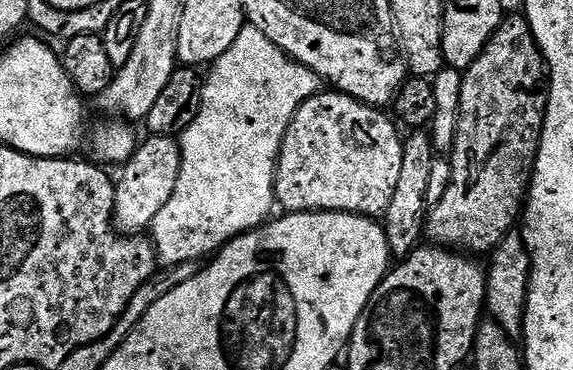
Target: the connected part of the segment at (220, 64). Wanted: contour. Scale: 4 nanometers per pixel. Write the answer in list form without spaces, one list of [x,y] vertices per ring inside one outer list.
[[[244,25],[241,33],[237,33],[237,41],[210,64],[208,71],[211,72],[199,91],[199,112],[184,129],[183,140],[177,143],[180,154],[177,183],[149,228],[158,262],[171,267],[214,256],[226,243],[255,230],[272,214],[271,207],[276,206],[275,165],[283,138],[299,106],[317,93],[316,75],[284,55],[264,33],[250,25]]]

